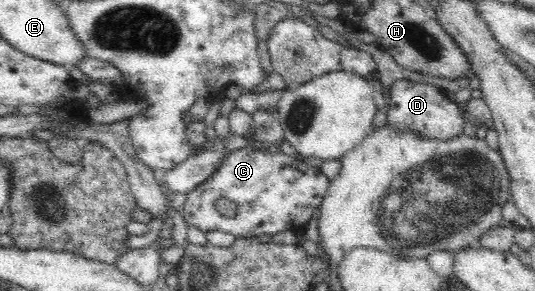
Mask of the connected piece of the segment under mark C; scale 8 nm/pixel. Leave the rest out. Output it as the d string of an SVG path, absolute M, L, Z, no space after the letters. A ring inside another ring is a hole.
M244 147L236 150L226 150L220 161L216 163L214 171L206 181L200 182L192 191L185 195L185 205L182 211L183 219L189 225L194 225L202 231L220 231L231 233L236 238L258 237L262 233L275 235L280 231L294 231L302 235L306 221L310 219L313 211L317 209L323 201L323 197L328 189L330 180L314 167L306 166L302 159L296 160L283 154L281 151L257 151L252 147ZM219 199L229 199L238 206L238 212L234 217L220 215L214 207L214 203Z

